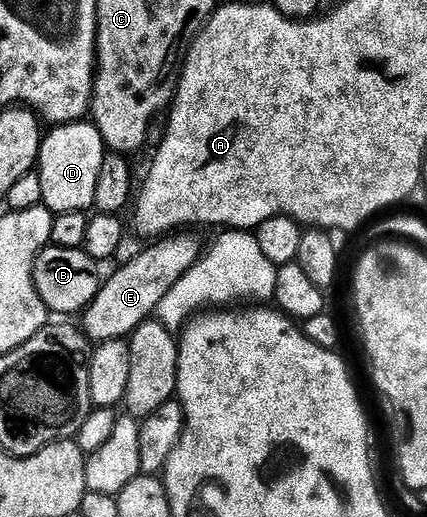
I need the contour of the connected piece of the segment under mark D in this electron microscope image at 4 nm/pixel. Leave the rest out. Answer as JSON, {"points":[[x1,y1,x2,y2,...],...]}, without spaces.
{"points":[[70,123,50,128,41,142,39,158,45,208,52,209,54,214,88,210,96,199,96,185,106,152,101,132,92,123]]}

